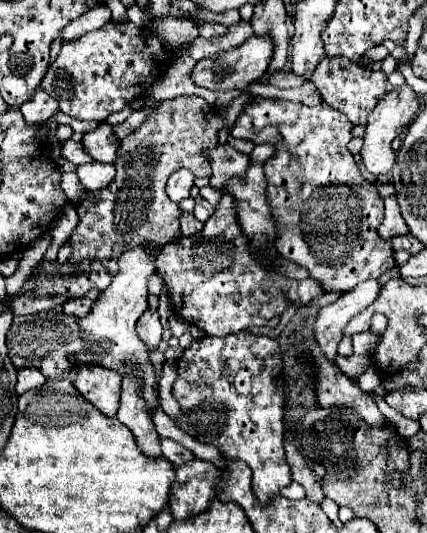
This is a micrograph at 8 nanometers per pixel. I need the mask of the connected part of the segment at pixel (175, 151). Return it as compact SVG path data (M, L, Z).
M182 95L158 105L158 111L150 115L136 131L132 131L126 139L122 139L122 151L118 151L116 159L116 177L102 191L86 193L82 201L76 203L76 211L80 215L80 223L70 235L72 257L70 263L80 263L82 259L98 259L108 269L110 275L118 273L118 257L122 251L132 249L136 245L166 245L178 233L178 207L166 195L168 175L174 171L188 167L197 177L210 177L210 163L202 155L204 147L214 147L218 143L218 129L222 127L222 117L214 107L210 107L202 97Z

